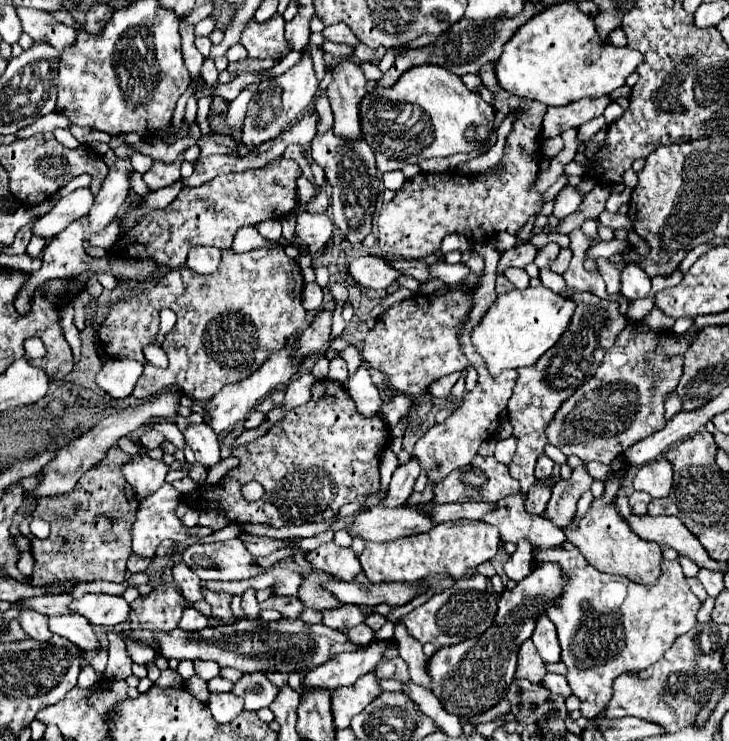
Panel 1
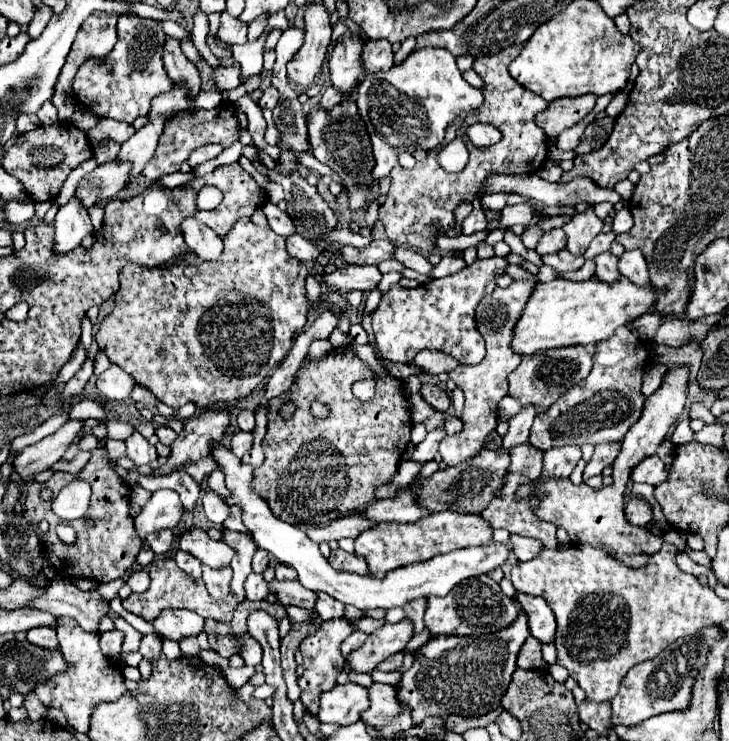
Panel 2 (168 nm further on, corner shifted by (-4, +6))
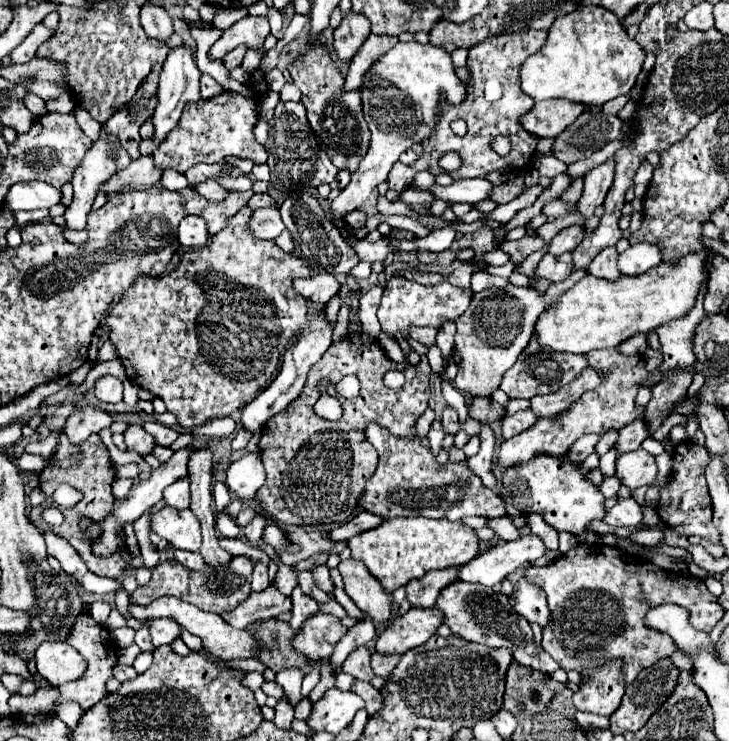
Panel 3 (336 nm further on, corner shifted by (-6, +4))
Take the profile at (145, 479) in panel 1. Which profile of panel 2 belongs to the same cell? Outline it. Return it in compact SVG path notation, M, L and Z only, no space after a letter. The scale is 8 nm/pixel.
M134 432L130 434L126 440L126 452L128 456L134 460L134 464L144 464L144 462L152 462L156 460L156 448L140 434L140 432Z

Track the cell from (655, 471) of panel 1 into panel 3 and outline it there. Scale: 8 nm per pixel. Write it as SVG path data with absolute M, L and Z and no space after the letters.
M638 448L630 454L622 454L622 458L616 460L616 478L620 478L620 482L628 488L650 486L656 480L656 476L656 460L644 448Z

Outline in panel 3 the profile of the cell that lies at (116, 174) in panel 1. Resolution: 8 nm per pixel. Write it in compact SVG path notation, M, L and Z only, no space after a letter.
M184 44L180 48L172 48L168 52L168 58L166 58L164 68L160 72L160 86L158 86L156 98L158 98L158 102L156 102L156 108L152 114L154 136L142 138L142 142L140 142L140 154L142 156L152 156L154 150L160 146L160 142L166 140L166 134L178 124L184 108L188 104L198 104L202 100L202 96L200 96L200 70L196 68L196 62L192 58L192 50L188 44Z

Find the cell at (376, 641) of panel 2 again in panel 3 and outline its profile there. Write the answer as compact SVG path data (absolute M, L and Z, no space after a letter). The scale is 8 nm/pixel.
M410 608L404 616L394 618L386 626L386 630L378 636L374 650L386 656L404 654L410 648L426 642L440 624L442 624L442 614L436 608L432 610Z

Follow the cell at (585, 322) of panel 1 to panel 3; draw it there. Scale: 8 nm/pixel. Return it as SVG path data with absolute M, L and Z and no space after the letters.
M536 338L530 340L530 344L526 346L526 350L522 350L522 354L518 356L516 364L504 374L500 390L504 390L508 394L508 398L534 398L536 394L550 394L560 390L562 386L570 384L572 380L576 380L584 368L588 366L586 356L582 354L558 354L552 350L542 350L542 346L536 344Z

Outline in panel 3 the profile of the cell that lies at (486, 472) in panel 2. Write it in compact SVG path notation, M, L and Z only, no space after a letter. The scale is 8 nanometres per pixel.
M426 408L426 412L416 422L416 440L402 442L392 436L388 452L380 458L378 468L370 482L366 484L366 494L362 496L360 506L372 514L382 518L398 518L398 516L426 516L426 518L448 518L450 522L462 520L466 516L484 516L484 518L500 518L506 516L502 500L490 492L482 480L470 470L468 462L446 462L438 464L430 448L420 444L420 438L428 434L434 422L434 410Z

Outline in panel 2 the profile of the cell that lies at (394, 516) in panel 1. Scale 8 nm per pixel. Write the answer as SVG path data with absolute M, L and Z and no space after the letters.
M350 514L346 518L334 520L326 526L318 526L318 528L310 528L306 530L308 538L322 544L322 542L330 542L330 540L342 540L342 538L356 538L364 528L374 526L372 520L364 518L362 514Z

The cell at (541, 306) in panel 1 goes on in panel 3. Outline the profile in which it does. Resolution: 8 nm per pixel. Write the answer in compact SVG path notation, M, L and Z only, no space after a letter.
M692 254L686 256L678 262L672 264L660 264L652 270L648 270L646 274L634 278L634 276L620 276L616 282L608 282L602 278L594 278L594 276L586 276L580 282L576 282L576 286L572 286L570 290L562 292L548 310L544 310L538 316L536 322L536 336L538 336L538 344L540 346L548 346L556 352L572 352L572 354L588 354L590 350L600 350L600 348L612 348L618 346L620 342L624 342L626 338L638 334L638 332L652 332L656 326L660 326L662 322L670 322L674 318L680 318L682 314L686 314L686 310L690 310L696 302L696 294L700 290L700 282L706 278L706 262L708 262L708 254Z

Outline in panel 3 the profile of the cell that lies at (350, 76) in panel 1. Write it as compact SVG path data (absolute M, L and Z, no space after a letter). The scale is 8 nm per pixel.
M346 14L342 18L342 24L334 30L334 52L336 58L344 64L348 64L354 54L358 52L358 48L366 42L370 34L370 22L366 22L366 18L362 18L360 14Z

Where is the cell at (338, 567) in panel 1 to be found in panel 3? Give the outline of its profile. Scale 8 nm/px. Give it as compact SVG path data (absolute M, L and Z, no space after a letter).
M350 558L342 560L338 564L338 570L344 578L344 590L356 602L356 606L374 622L386 622L390 618L392 598L382 588L382 584L370 574L366 564Z

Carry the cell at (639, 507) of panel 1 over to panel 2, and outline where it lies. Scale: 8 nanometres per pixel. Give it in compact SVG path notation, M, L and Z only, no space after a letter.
M632 498L632 500L628 500L624 504L624 514L626 514L630 524L646 526L650 522L650 518L652 518L652 508L642 498Z

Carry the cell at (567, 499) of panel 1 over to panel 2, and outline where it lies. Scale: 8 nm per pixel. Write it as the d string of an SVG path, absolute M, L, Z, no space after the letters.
M600 444L600 446L596 446L592 460L586 464L584 480L588 480L590 476L596 476L596 474L602 474L602 470L606 466L610 466L616 460L618 454L620 454L620 444Z

